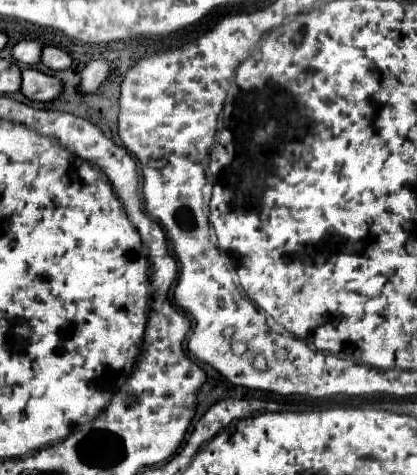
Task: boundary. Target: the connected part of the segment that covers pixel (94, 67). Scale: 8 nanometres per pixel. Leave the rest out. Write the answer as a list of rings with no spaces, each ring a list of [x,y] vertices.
[[[92,60],[84,70],[82,70],[82,90],[84,92],[96,92],[100,88],[100,84],[106,80],[110,72],[110,66],[106,60]]]

